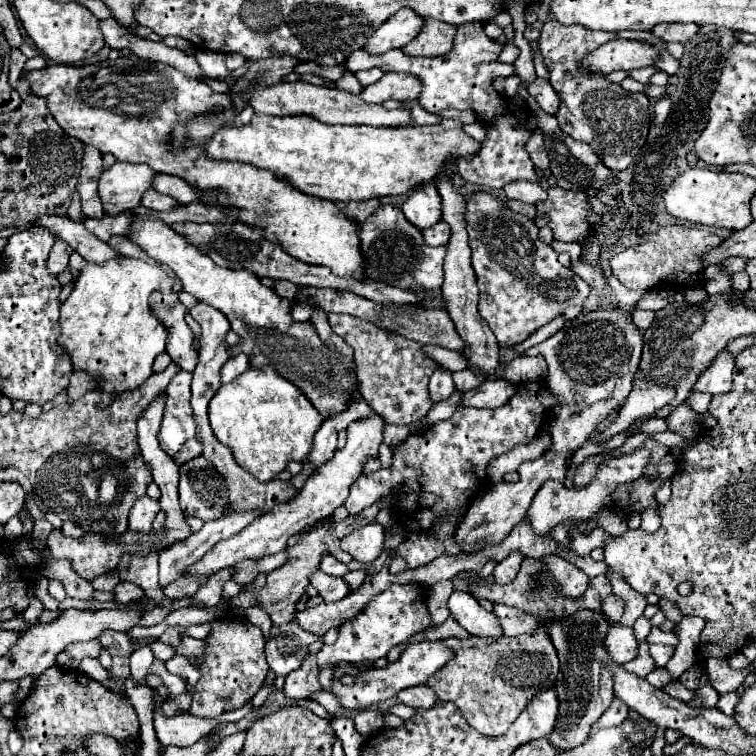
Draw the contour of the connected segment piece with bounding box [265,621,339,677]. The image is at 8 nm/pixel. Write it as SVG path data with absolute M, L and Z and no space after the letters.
M295 621L271 627L271 639L265 645L265 655L271 671L275 675L287 677L291 671L301 667L301 661L307 653L307 647L313 641L321 640L325 644L333 644L339 636L339 630L331 628L323 637L317 637L313 633L307 633L301 629Z

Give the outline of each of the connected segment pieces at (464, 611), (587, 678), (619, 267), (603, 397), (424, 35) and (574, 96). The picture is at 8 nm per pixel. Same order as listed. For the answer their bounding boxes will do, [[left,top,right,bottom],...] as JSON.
[[447,589,503,637],[543,609,615,751],[609,225,723,291],[455,309,643,547],[403,19,457,57],[541,21,651,171]]

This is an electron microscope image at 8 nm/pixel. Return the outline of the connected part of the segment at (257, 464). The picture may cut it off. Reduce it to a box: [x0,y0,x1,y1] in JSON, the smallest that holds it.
[209,365,323,481]

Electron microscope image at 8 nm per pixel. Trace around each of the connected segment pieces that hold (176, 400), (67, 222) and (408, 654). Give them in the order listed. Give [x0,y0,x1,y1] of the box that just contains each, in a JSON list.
[[159,373,201,465],[33,217,117,263],[333,639,453,709]]

